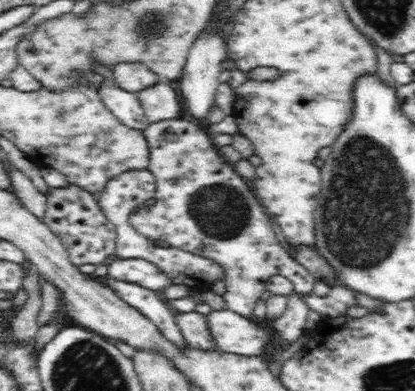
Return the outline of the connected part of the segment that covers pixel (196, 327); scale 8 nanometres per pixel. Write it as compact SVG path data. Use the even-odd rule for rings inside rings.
M200 312L176 313L175 325L178 326L179 335L190 348L202 348L210 352L218 350L212 344L210 333L207 331L206 316Z

